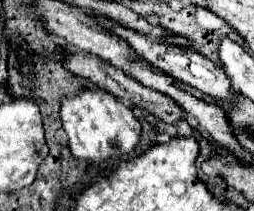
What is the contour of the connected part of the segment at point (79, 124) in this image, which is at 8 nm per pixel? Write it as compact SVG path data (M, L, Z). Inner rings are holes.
M86 86L84 90L80 90L74 98L60 98L60 120L62 120L62 128L68 136L68 146L70 152L76 158L88 158L92 162L102 162L104 158L112 158L118 150L120 152L130 152L134 150L134 146L140 140L140 122L134 118L132 110L122 104L116 96L112 96L106 90L100 90L96 86Z

